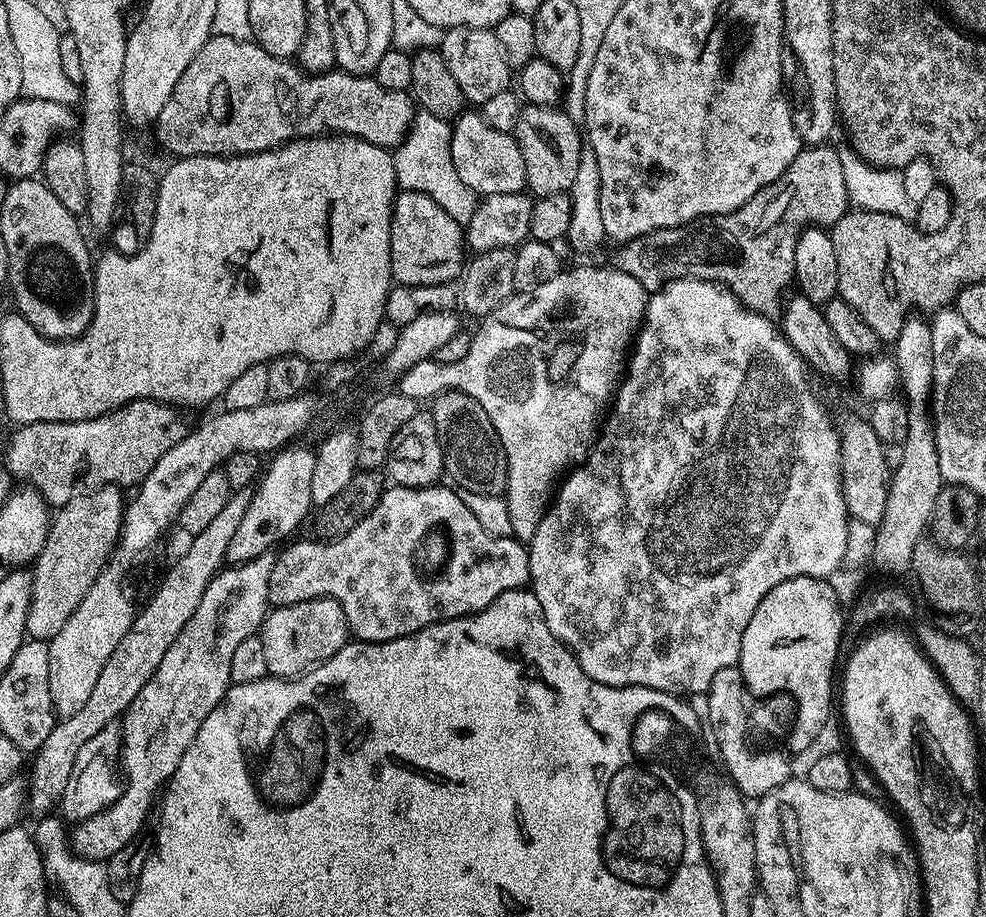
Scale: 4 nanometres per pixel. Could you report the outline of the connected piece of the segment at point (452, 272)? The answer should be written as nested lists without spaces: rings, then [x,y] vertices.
[[[397,191],[396,201],[392,203],[392,225],[390,226],[390,262],[392,278],[397,285],[409,288],[431,289],[431,284],[448,284],[463,273],[466,263],[466,232],[461,221],[456,220],[434,198],[421,192]]]

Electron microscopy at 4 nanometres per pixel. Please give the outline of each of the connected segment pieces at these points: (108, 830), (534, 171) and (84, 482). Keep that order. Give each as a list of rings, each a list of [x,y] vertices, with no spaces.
[[[263,552],[258,559],[247,560],[245,564],[221,567],[210,582],[210,586],[206,586],[206,594],[202,594],[202,602],[198,602],[198,610],[194,610],[194,616],[186,622],[182,634],[174,638],[174,646],[166,650],[158,670],[154,670],[150,682],[146,682],[146,686],[138,690],[138,696],[134,698],[134,702],[122,717],[119,762],[124,779],[122,791],[113,804],[103,808],[101,812],[94,814],[88,820],[79,821],[71,829],[71,849],[77,856],[106,862],[143,829],[152,804],[157,803],[162,789],[174,774],[174,770],[178,770],[178,762],[182,762],[182,754],[186,754],[190,742],[194,742],[202,722],[206,722],[210,710],[217,708],[220,705],[220,699],[228,693],[233,683],[230,676],[230,662],[234,650],[246,638],[259,633],[260,625],[264,623],[264,617],[270,611],[268,587],[270,586],[270,570],[275,561],[276,556],[272,552]]]
[[[529,107],[526,115],[516,123],[514,135],[526,166],[527,191],[536,198],[568,192],[578,174],[582,151],[582,132],[577,121],[571,120],[567,111],[559,107]]]
[[[132,400],[112,412],[95,416],[89,420],[55,420],[38,422],[17,427],[16,433],[8,440],[8,453],[3,463],[17,481],[27,482],[39,490],[49,505],[61,506],[71,499],[85,495],[96,488],[108,485],[139,485],[145,480],[158,458],[188,435],[190,424],[183,420],[181,409],[162,400]]]

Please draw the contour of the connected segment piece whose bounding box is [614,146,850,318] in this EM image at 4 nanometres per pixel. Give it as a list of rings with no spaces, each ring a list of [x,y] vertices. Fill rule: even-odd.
[[[832,146],[805,147],[795,162],[780,175],[777,183],[761,190],[736,212],[704,218],[682,228],[663,228],[619,245],[615,249],[615,268],[638,278],[645,290],[663,288],[671,280],[709,280],[729,288],[732,295],[738,297],[752,311],[769,318],[779,317],[782,301],[789,291],[787,288],[793,287],[796,278],[794,250],[798,238],[805,228],[837,224],[850,210],[846,178],[842,174],[841,153],[838,154],[828,147]]]

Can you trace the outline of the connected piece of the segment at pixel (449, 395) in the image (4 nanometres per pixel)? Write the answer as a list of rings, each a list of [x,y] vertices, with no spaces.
[[[453,390],[440,393],[431,401],[430,415],[444,451],[445,469],[456,483],[453,485],[474,494],[504,496],[508,491],[508,459],[486,410],[466,393]]]

